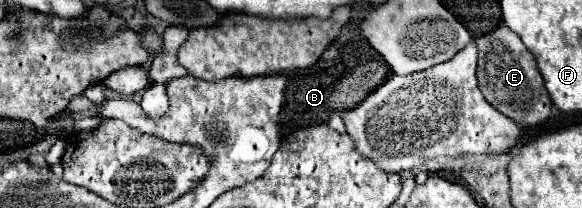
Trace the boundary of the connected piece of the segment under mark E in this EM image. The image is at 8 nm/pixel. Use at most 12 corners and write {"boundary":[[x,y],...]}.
{"boundary":[[502,26],[480,36],[478,88],[522,128],[552,102],[534,56]]}

